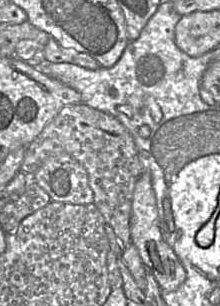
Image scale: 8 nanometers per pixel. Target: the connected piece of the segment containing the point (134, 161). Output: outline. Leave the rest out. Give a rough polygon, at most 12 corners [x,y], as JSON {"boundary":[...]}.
{"boundary":[[80,102],[26,147],[32,177],[66,153],[87,171],[93,204],[122,248],[131,243],[143,172],[130,132]]}

